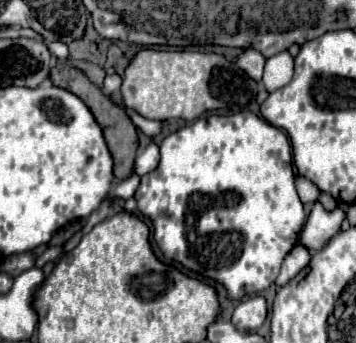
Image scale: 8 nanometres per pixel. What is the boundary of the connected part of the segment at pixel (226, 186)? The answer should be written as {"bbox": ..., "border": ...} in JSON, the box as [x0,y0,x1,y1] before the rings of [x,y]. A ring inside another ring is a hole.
{"bbox":[134,111,306,301],"border":[[[250,111],[228,117],[200,117],[192,125],[168,135],[160,145],[158,167],[140,177],[134,199],[140,215],[150,221],[162,255],[178,261],[202,279],[220,283],[232,301],[258,295],[274,283],[284,257],[294,249],[306,221],[294,185],[292,153],[284,131]]]}

